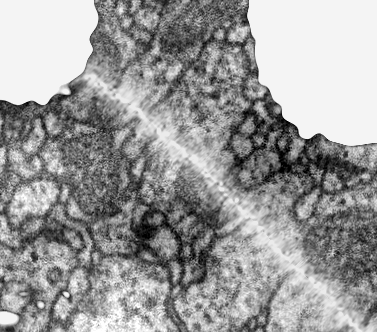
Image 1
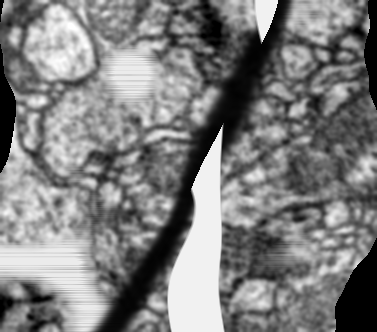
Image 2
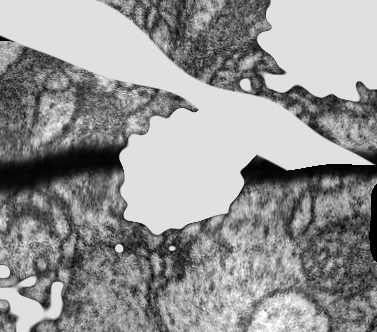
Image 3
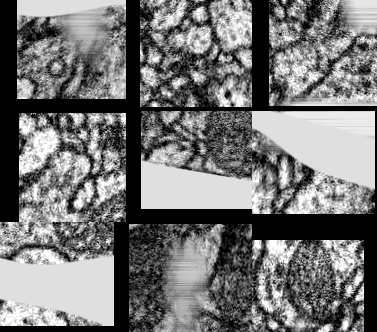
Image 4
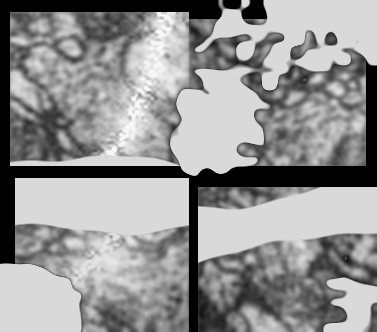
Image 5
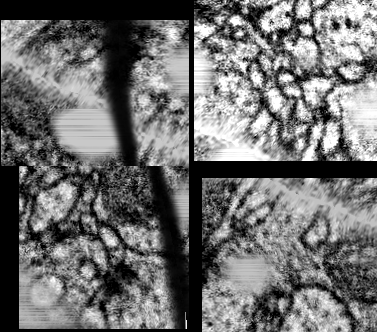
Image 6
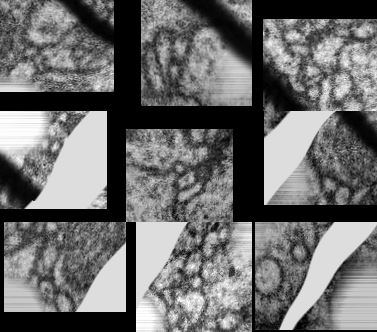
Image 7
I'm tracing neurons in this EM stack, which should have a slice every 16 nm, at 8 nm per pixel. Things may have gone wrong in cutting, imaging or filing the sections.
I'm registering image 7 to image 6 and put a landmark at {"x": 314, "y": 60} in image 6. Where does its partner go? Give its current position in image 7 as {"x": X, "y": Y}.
{"x": 199, "y": 312}

